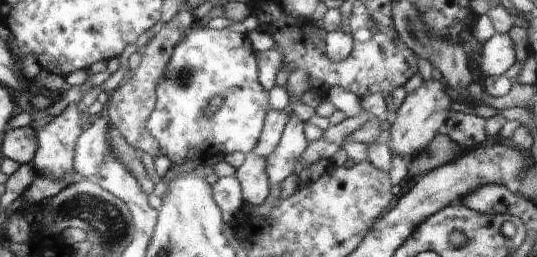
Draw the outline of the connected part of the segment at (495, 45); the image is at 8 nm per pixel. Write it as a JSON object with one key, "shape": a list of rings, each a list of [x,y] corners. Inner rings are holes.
{"shape":[[[495,33],[483,44],[480,70],[486,77],[503,75],[516,62],[514,42],[508,34]]]}

